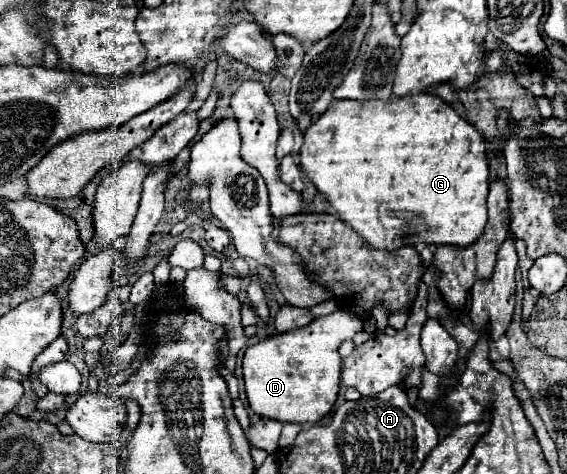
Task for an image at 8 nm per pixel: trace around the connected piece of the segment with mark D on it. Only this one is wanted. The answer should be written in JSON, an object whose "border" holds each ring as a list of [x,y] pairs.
{"border":[[[337,310],[329,316],[315,318],[305,328],[297,328],[291,332],[275,334],[259,344],[253,344],[245,350],[243,356],[243,378],[245,378],[245,392],[249,406],[255,414],[261,414],[265,418],[273,418],[279,422],[317,422],[321,420],[335,404],[337,392],[339,392],[339,374],[341,374],[341,356],[339,346],[345,340],[351,340],[357,332],[363,330],[363,322],[349,312]]]}

